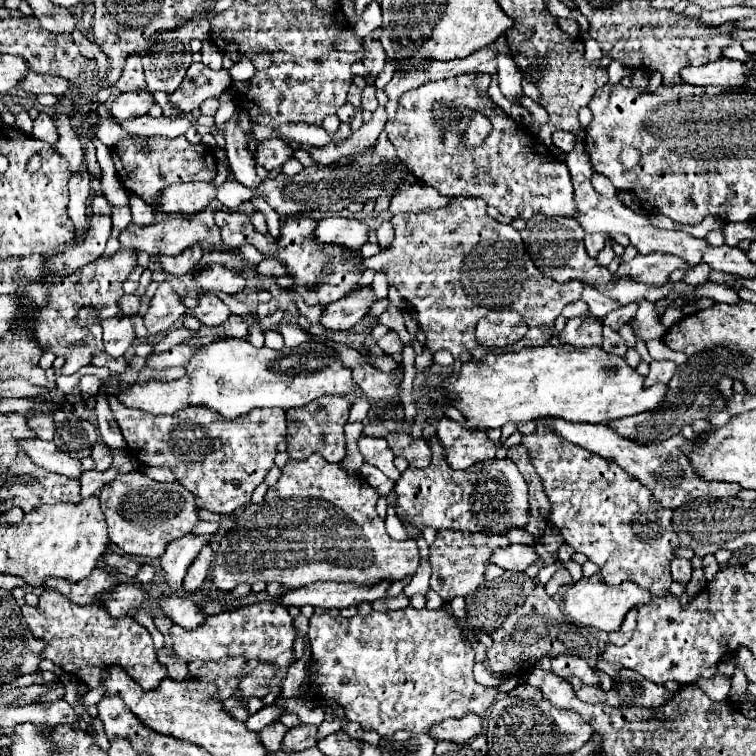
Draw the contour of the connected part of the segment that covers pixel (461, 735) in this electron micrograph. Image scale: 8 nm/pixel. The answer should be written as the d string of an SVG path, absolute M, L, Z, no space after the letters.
M465 714L463 718L449 718L445 722L431 726L431 736L437 740L449 740L465 744L475 738L483 728L483 718L479 714Z

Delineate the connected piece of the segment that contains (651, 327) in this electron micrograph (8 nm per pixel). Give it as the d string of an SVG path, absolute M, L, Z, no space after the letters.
M639 302L639 310L635 314L635 318L631 322L627 322L627 326L633 330L633 334L641 340L653 340L653 338L661 338L665 328L659 324L659 316L655 312L655 306L651 306L651 302Z

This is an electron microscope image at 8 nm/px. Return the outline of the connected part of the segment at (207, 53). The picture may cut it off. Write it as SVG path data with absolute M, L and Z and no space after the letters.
M205 44L203 48L203 62L213 70L221 70L221 52L213 44Z

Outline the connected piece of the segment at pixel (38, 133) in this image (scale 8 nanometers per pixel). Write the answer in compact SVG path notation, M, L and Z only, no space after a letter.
M39 113L33 120L32 137L54 145L58 140L58 132L54 125L54 120L46 113Z

